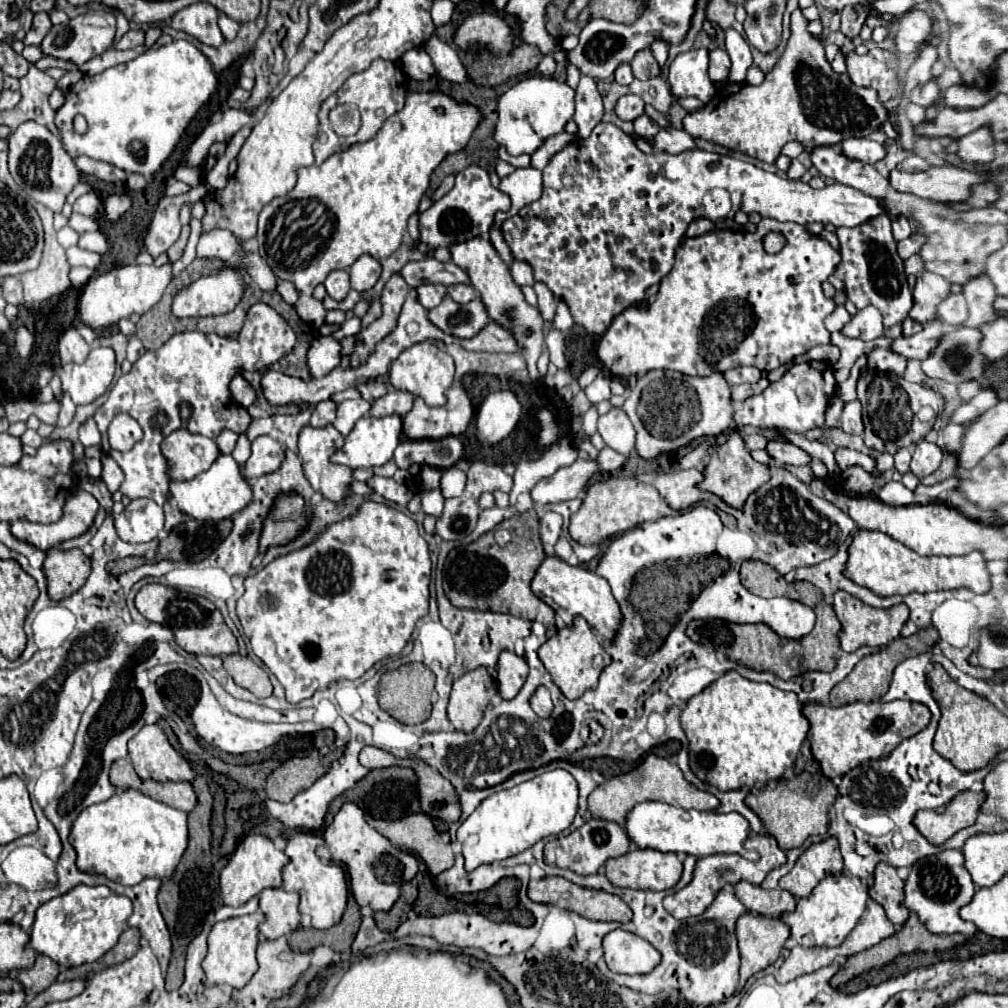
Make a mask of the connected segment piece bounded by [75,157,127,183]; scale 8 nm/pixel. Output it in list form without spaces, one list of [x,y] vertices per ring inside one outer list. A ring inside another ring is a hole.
[[[79,157],[75,159],[77,167],[87,173],[87,175],[93,175],[101,181],[107,181],[107,183],[125,183],[127,179],[127,173],[111,163],[105,163],[105,161],[93,161],[89,157]]]

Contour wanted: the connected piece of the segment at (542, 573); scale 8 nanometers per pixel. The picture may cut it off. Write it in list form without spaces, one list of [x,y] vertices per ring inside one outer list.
[[[557,555],[543,559],[543,563],[539,565],[539,569],[531,581],[531,591],[543,603],[547,603],[565,625],[571,625],[573,619],[577,615],[581,615],[603,639],[611,639],[621,623],[621,611],[619,611],[619,605],[611,593],[609,583],[603,577],[595,575],[593,571],[565,563]]]

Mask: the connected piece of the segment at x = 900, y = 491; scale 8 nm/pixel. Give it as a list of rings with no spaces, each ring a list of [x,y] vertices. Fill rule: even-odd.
[[[887,481],[887,485],[877,493],[877,497],[883,503],[891,503],[891,505],[911,505],[915,499],[913,491],[909,491],[903,483],[897,481]]]

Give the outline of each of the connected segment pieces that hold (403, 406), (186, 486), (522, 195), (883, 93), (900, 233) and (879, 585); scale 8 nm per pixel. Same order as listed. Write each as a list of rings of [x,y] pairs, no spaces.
[[[389,389],[383,397],[375,399],[369,415],[371,417],[383,417],[383,415],[399,415],[403,417],[407,411],[413,407],[413,395],[409,391],[399,391],[399,389]]]
[[[219,455],[207,471],[191,481],[171,481],[169,491],[177,507],[199,521],[223,521],[253,501],[253,491],[243,479],[241,469],[231,455]]]
[[[527,167],[527,169],[515,169],[511,175],[501,179],[499,189],[511,197],[511,209],[499,211],[495,215],[495,225],[501,227],[501,223],[509,217],[513,217],[519,209],[525,205],[537,201],[543,193],[543,173],[539,169]]]
[[[869,49],[865,55],[857,55],[853,51],[847,55],[847,73],[851,81],[861,87],[873,87],[883,103],[897,95],[897,67],[897,55],[885,49]]]
[[[897,217],[893,221],[893,235],[895,235],[897,241],[907,239],[911,235],[911,225],[909,225],[909,219],[907,217]]]
[[[859,529],[847,549],[847,565],[843,575],[861,587],[871,589],[879,597],[907,595],[907,593],[929,593],[967,587],[975,593],[987,593],[991,589],[991,577],[985,567],[985,559],[979,551],[971,551],[959,557],[921,557],[903,543],[881,531]]]

